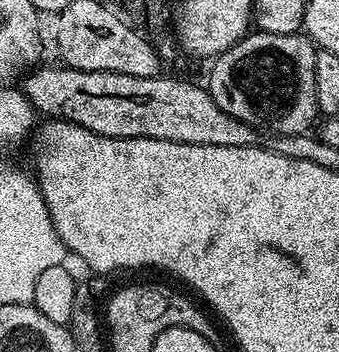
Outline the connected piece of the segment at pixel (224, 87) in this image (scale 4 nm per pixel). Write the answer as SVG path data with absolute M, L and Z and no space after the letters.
M255 30L238 40L228 52L221 52L214 57L212 64L215 65L212 66L211 77L205 80L205 84L213 102L217 102L217 106L221 106L225 114L233 114L233 118L277 136L304 134L310 129L307 127L311 123L316 123L315 116L320 115L313 78L316 51L316 45L306 35L269 34Z

